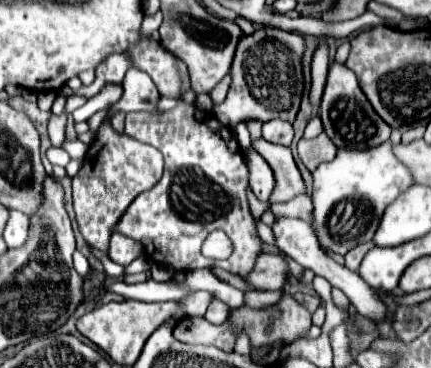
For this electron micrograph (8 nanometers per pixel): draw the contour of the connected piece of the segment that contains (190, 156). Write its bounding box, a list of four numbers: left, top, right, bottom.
[115,105,263,275]

